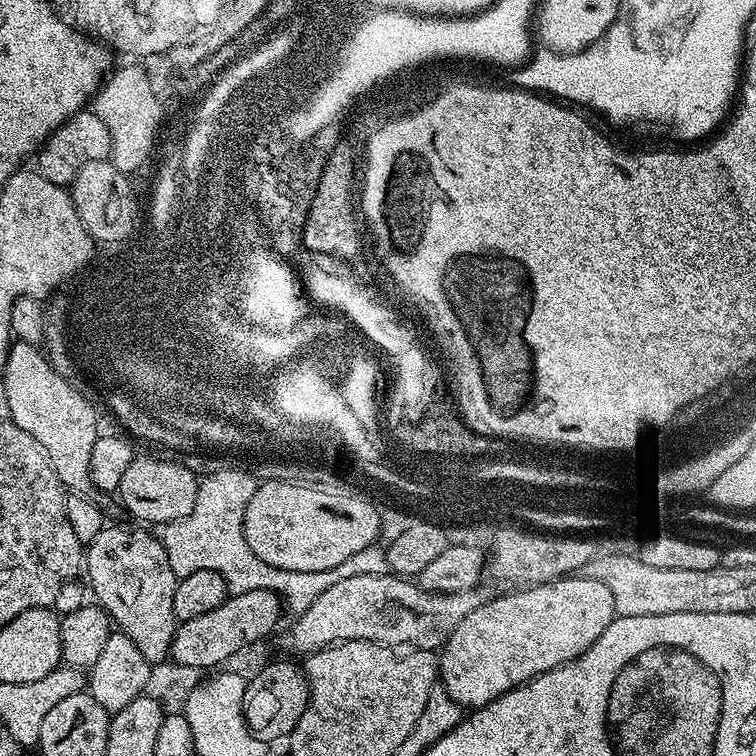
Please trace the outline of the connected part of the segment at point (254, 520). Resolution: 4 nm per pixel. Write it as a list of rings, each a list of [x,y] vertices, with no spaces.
[[[273,478],[267,480],[251,489],[252,497],[242,508],[246,543],[262,562],[270,562],[270,566],[278,566],[278,570],[321,572],[342,566],[342,562],[354,558],[358,550],[377,543],[377,518],[366,502],[367,496],[349,490],[343,495],[329,495],[329,492],[288,487]]]

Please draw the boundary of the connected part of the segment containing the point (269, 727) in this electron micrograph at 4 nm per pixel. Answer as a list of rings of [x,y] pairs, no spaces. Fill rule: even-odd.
[[[276,660],[268,664],[255,677],[249,679],[244,695],[244,717],[248,729],[260,740],[275,742],[291,737],[298,718],[308,705],[308,679],[304,677],[303,667],[299,663],[291,664],[288,660]]]

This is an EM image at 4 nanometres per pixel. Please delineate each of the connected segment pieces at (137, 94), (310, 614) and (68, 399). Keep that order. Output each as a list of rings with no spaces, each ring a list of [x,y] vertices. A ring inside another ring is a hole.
[[[133,66],[118,68],[101,84],[99,92],[94,97],[94,111],[98,118],[102,118],[102,122],[106,122],[106,130],[110,130],[110,159],[112,165],[120,170],[134,168],[144,159],[156,129],[157,106],[153,103],[152,92],[149,91],[145,76],[138,73]]]
[[[358,574],[354,578],[342,578],[342,582],[334,582],[330,590],[318,594],[310,606],[295,617],[292,629],[284,636],[284,644],[293,648],[299,654],[317,652],[320,648],[329,648],[331,644],[339,644],[342,640],[365,640],[375,644],[387,644],[390,648],[410,649],[421,648],[427,652],[443,649],[445,642],[454,634],[458,622],[466,618],[486,599],[480,590],[467,592],[427,592],[422,590],[419,583],[395,574],[371,576]]]
[[[16,342],[8,349],[6,366],[2,370],[2,382],[6,386],[6,398],[10,401],[10,418],[50,458],[54,474],[69,493],[92,496],[94,489],[90,478],[90,453],[98,435],[96,412],[92,404],[75,388],[71,379],[56,379],[40,357],[43,351],[37,345]]]

